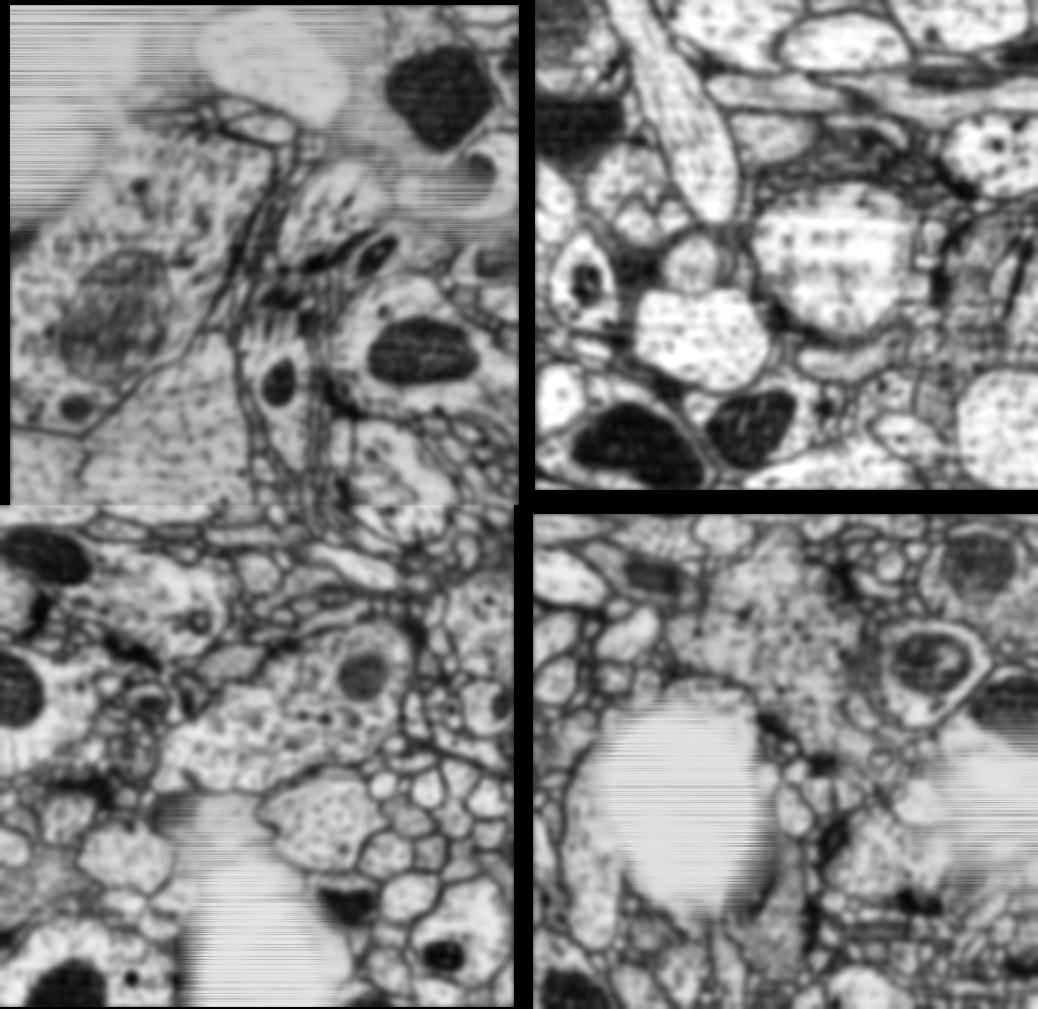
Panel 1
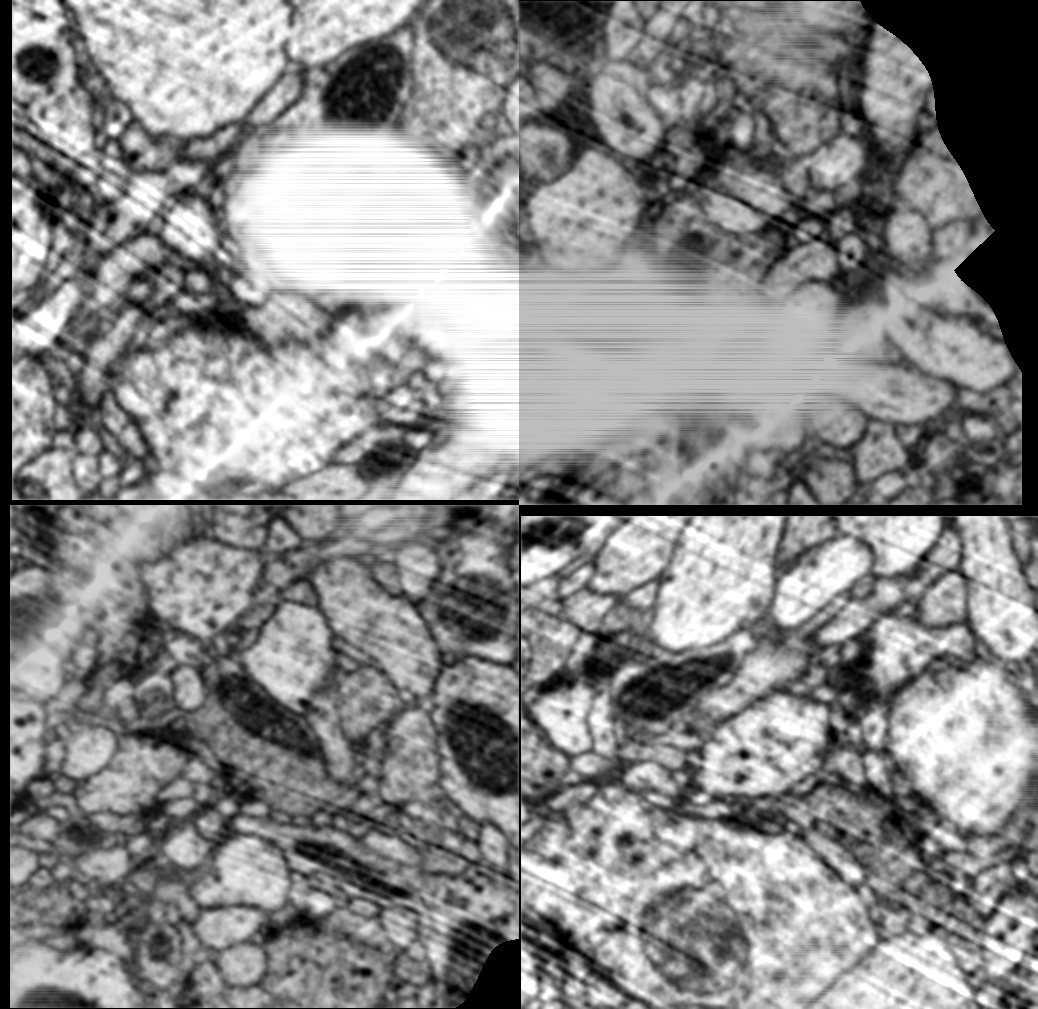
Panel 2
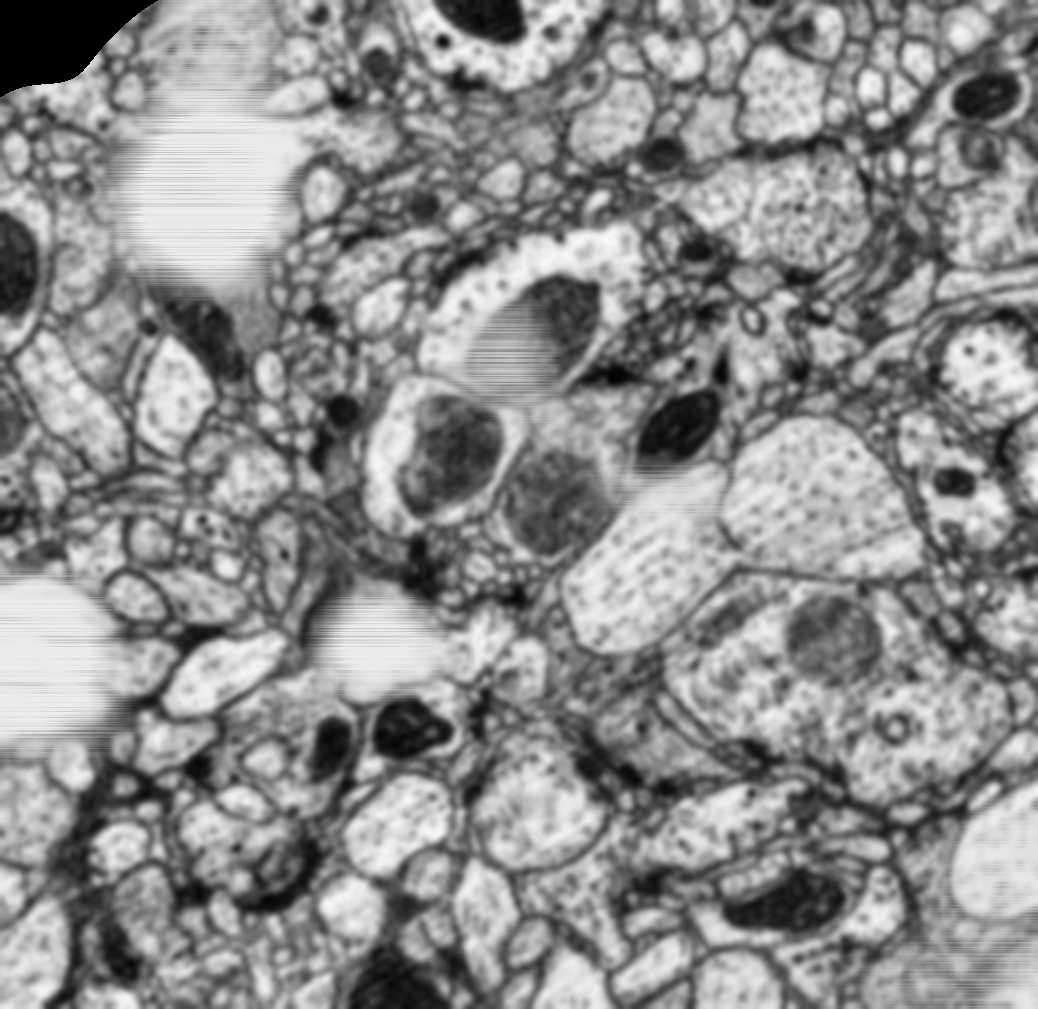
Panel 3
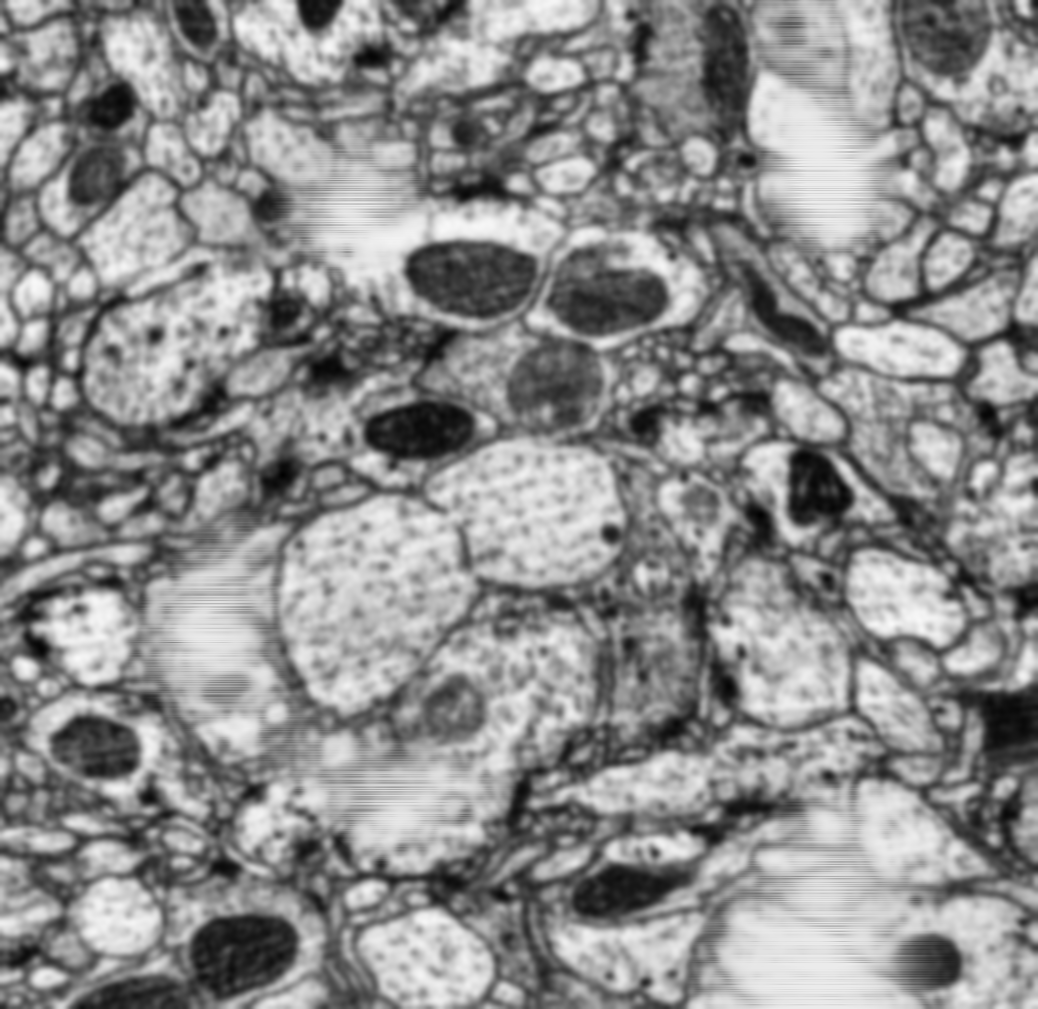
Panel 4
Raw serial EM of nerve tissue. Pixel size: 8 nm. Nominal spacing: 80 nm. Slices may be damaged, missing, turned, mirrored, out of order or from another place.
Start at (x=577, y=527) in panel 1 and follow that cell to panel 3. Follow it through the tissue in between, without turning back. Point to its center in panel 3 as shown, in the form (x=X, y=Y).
(x=167, y=744)

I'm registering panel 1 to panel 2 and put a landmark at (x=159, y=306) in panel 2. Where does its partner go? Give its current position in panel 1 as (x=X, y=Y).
(x=328, y=617)

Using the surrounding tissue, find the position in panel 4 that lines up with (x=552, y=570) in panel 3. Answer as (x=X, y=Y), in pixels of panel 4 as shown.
(x=593, y=434)

